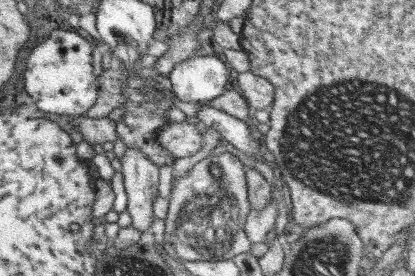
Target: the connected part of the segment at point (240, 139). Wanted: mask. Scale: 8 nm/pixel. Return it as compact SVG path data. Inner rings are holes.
M207 104L206 107L200 107L196 117L206 127L214 128L226 142L232 144L242 154L257 157L257 146L259 150L263 149L260 138L252 133L251 126L247 125L244 121L236 119L236 117L213 109Z

